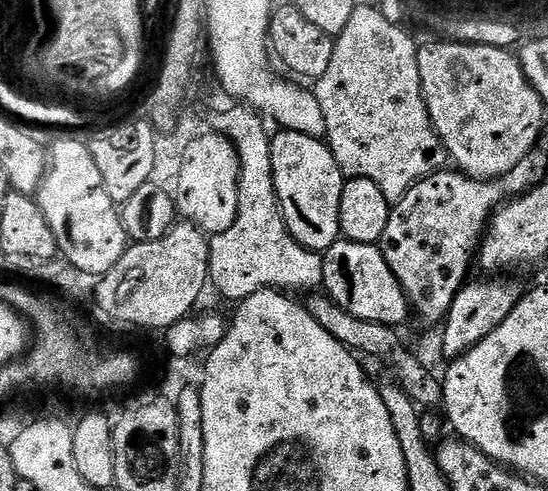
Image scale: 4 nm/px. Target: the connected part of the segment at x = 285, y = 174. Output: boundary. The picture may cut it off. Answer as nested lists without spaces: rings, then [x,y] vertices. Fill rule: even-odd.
[[[283,128],[277,132],[270,140],[270,156],[276,196],[286,227],[301,246],[322,252],[322,242],[339,241],[340,196],[347,179],[323,139]]]

